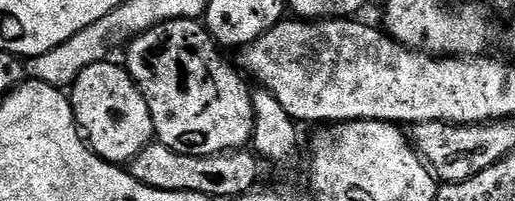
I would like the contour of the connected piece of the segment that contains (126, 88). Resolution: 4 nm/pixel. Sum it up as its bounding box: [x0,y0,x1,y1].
[69,60,155,163]

